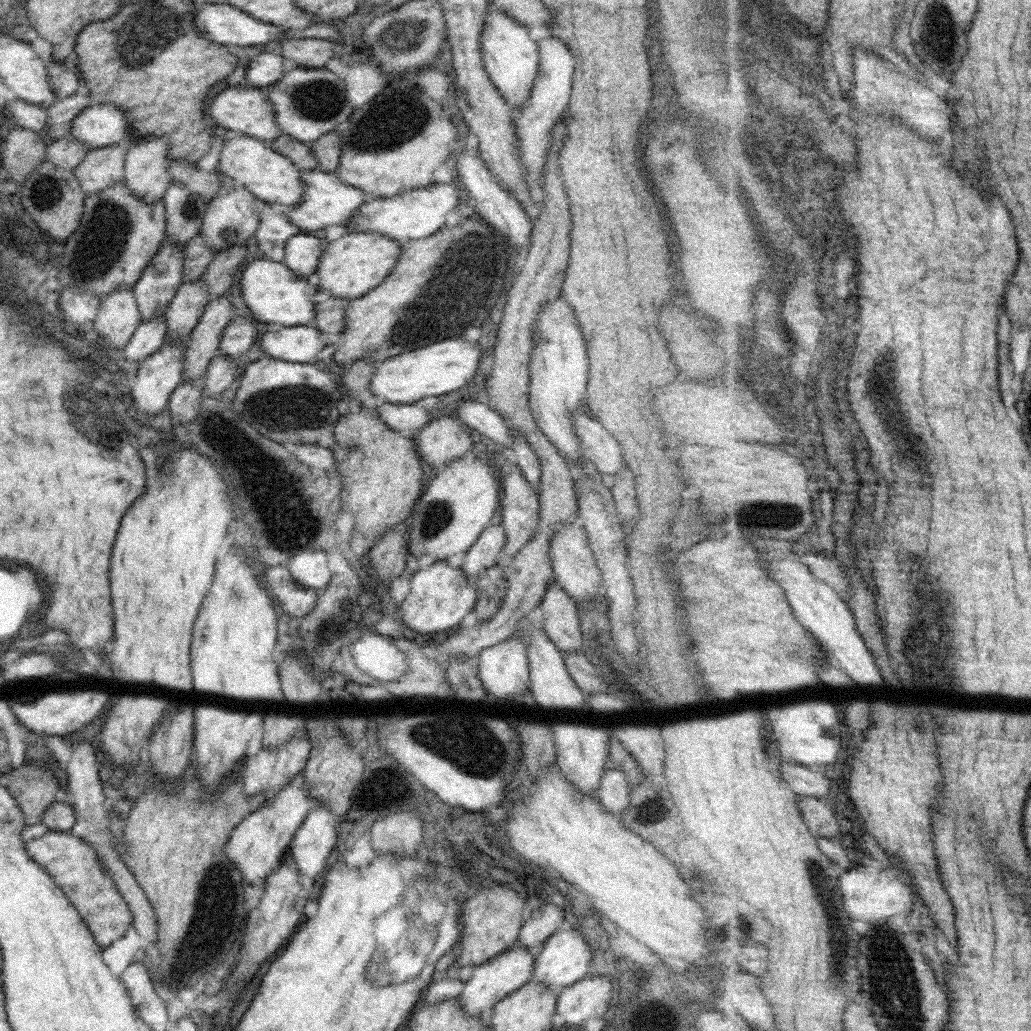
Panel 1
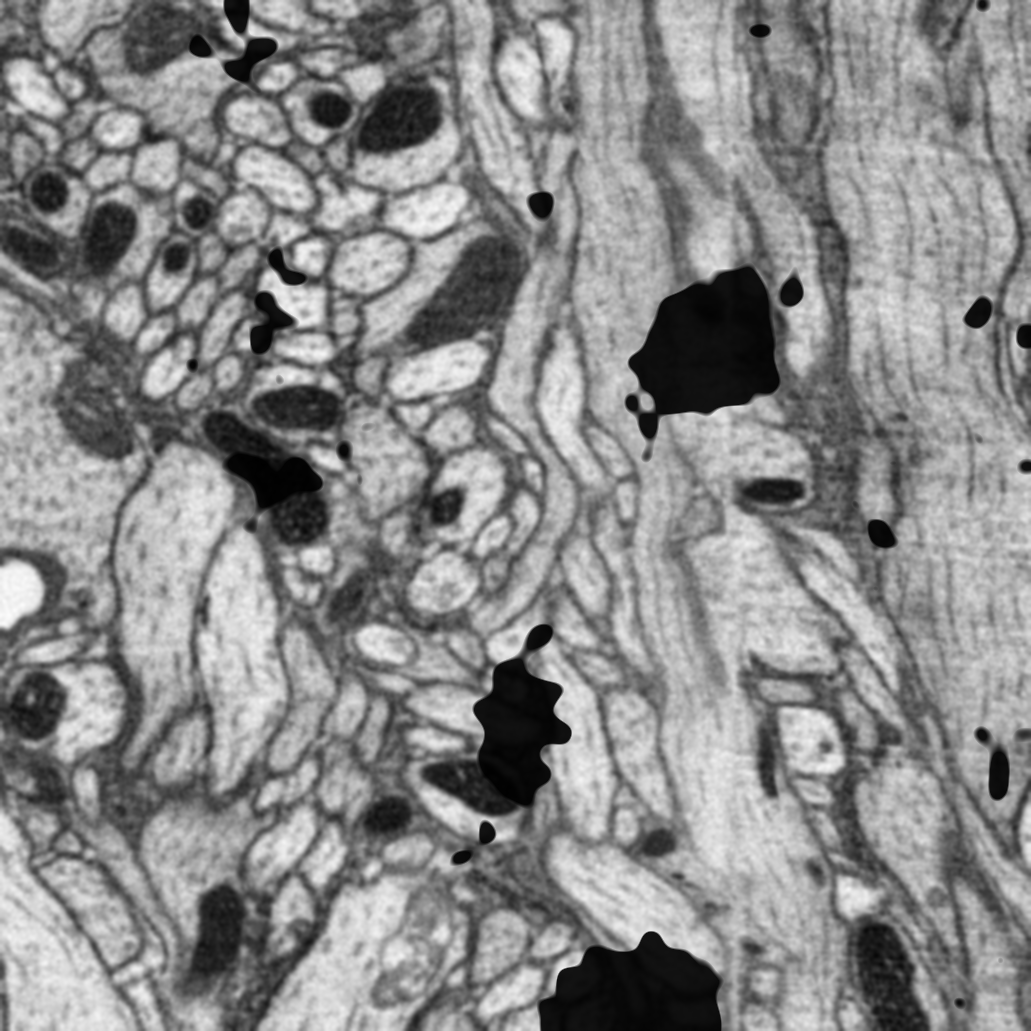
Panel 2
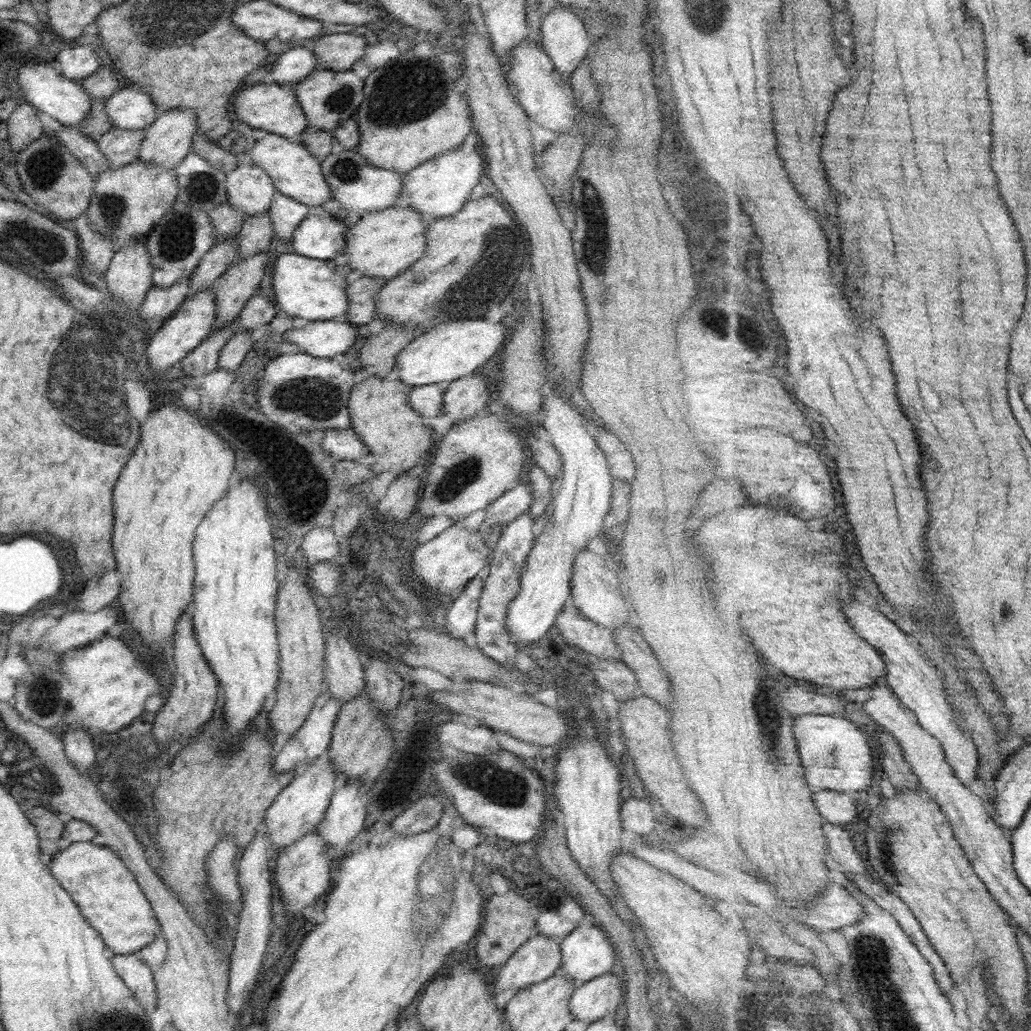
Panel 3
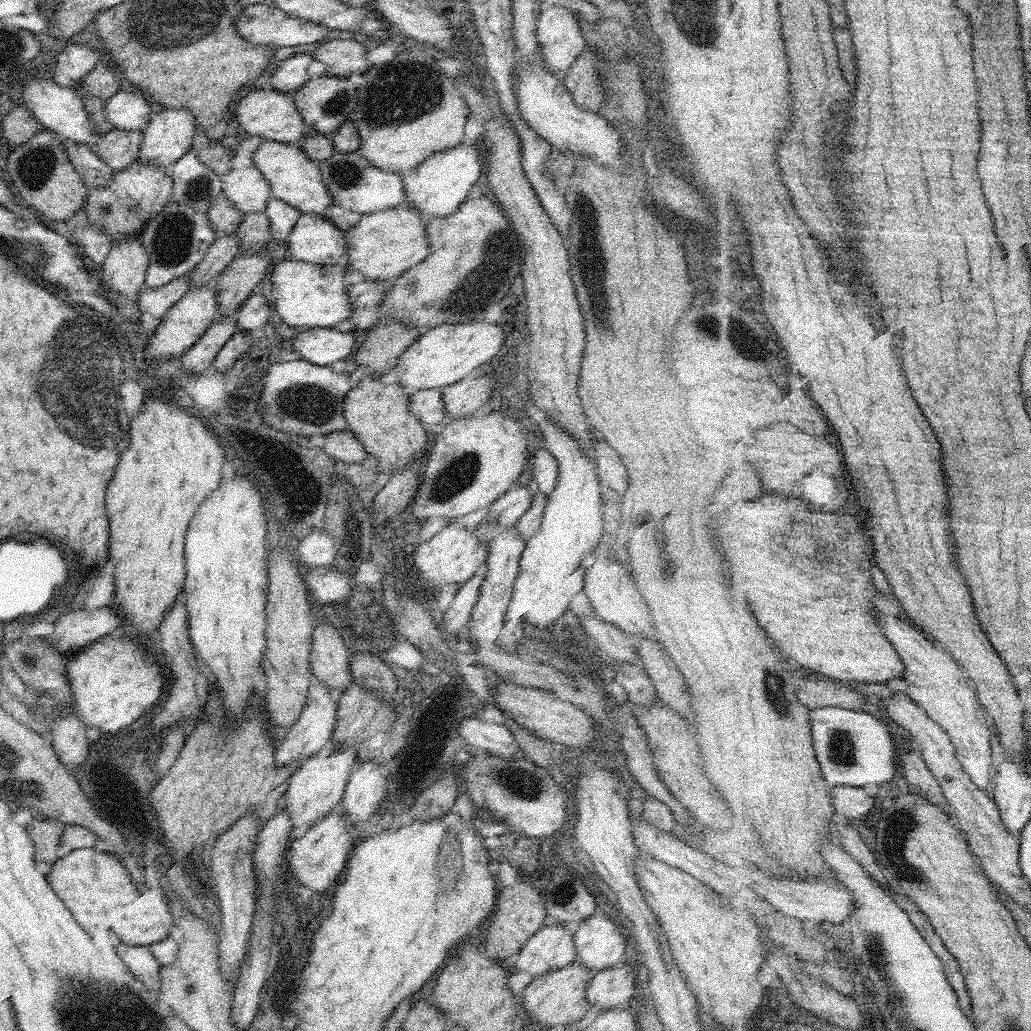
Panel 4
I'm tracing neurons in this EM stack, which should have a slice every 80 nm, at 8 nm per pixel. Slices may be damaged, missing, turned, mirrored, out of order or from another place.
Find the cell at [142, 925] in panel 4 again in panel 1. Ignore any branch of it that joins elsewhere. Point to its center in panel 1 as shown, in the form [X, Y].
[73, 865]

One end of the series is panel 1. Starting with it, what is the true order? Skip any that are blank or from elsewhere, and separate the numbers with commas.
1, 2, 3, 4

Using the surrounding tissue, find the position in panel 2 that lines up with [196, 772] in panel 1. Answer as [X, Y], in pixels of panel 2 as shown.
[199, 803]

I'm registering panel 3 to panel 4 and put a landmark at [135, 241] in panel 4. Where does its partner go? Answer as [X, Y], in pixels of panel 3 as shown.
[143, 235]

